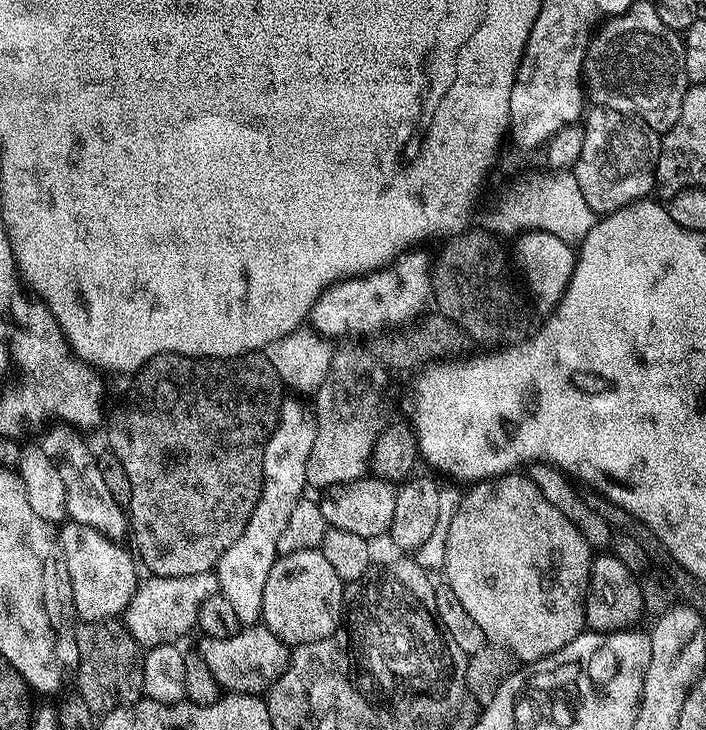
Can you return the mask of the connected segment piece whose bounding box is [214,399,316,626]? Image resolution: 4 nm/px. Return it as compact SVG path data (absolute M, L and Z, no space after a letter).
M285 399L280 406L280 421L266 442L262 458L264 485L258 506L254 506L254 514L250 514L250 522L246 522L246 530L242 530L242 538L222 554L215 566L219 591L234 606L234 614L238 614L241 625L251 626L261 619L262 590L266 590L266 578L278 559L276 543L294 506L305 495L304 488L309 487L306 462L310 458L310 446L314 446L315 433L315 411L300 400Z

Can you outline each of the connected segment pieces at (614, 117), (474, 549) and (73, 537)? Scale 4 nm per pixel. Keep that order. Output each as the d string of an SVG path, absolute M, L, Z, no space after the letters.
M599 106L587 109L582 127L582 154L576 159L574 175L578 190L582 190L582 198L586 198L586 206L590 206L592 212L607 214L653 195L661 133L635 116Z
M519 471L509 472L506 476L496 476L492 480L473 483L469 488L472 489L461 498L456 512L451 513L452 521L446 534L446 558L442 569L443 579L450 586L450 590L454 590L458 602L462 602L462 610L466 610L466 614L470 614L470 618L474 618L474 622L478 622L484 639L489 645L505 648L520 662L541 660L558 650L562 650L562 646L574 642L574 638L578 638L586 628L584 607L588 597L588 583L592 573L594 549L588 545L586 538L582 538L582 534L578 534L574 522L570 522L570 518L566 518L566 514L562 514L562 510L556 509L543 496L542 490L538 490L538 486L534 486L534 482L526 474L521 474Z
M61 523L58 535L66 570L70 574L72 601L76 607L77 617L81 621L111 620L119 617L138 587L138 564L133 553L128 553L113 537L86 524Z

